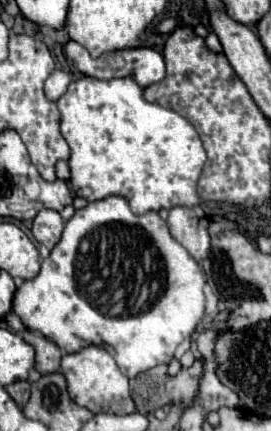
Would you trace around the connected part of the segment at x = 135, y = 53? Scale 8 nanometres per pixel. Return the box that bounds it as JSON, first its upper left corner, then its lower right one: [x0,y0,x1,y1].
[65,42,165,88]

